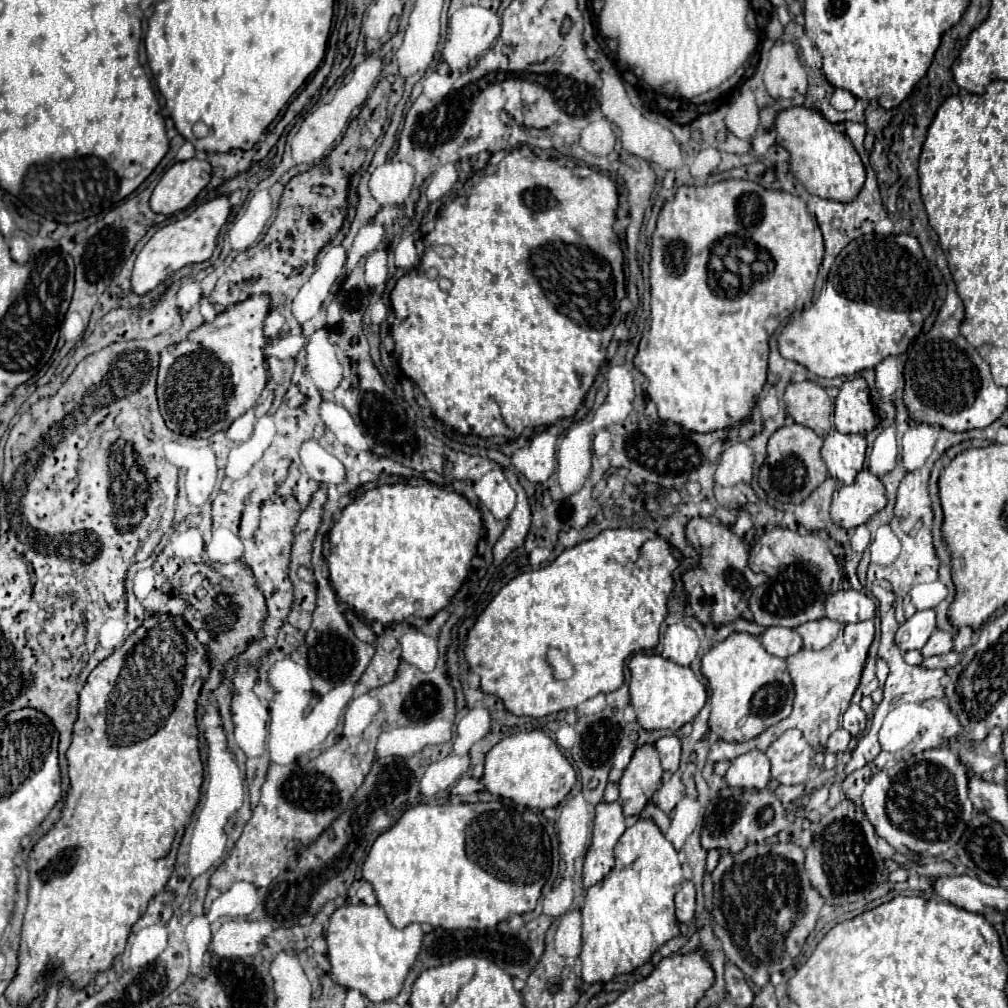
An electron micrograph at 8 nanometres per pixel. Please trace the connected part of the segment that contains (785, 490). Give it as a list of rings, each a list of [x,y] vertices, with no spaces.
[[[798,423],[780,427],[768,439],[768,455],[760,467],[758,485],[770,499],[776,499],[778,503],[798,505],[828,477],[828,469],[820,457],[820,449],[822,437],[818,437],[812,429]]]

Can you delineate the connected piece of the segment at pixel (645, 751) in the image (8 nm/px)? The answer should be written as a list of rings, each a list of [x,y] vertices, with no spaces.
[[[640,745],[634,751],[618,783],[626,817],[638,815],[644,809],[644,805],[654,795],[654,791],[660,787],[660,779],[662,779],[662,767],[660,767],[660,757],[656,753],[656,747]]]

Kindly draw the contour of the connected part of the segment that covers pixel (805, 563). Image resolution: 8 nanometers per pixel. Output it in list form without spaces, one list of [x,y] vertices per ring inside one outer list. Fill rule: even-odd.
[[[776,526],[766,531],[752,545],[749,566],[754,572],[766,573],[768,577],[768,581],[758,585],[748,599],[748,609],[752,611],[754,621],[762,627],[798,627],[802,623],[822,619],[826,597],[838,591],[844,581],[844,571],[830,553],[826,541],[818,532],[806,531],[802,527],[792,531]],[[757,542],[762,547],[755,547]]]

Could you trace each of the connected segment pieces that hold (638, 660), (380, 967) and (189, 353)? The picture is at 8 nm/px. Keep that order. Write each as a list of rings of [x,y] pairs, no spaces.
[[[636,653],[630,663],[630,705],[636,711],[638,723],[644,729],[670,729],[676,731],[692,721],[706,703],[706,687],[698,681],[690,667],[676,665],[660,655]]]
[[[346,903],[342,907],[336,907],[324,931],[328,945],[326,955],[332,967],[330,977],[346,989],[358,989],[372,1003],[390,1001],[400,993],[402,983],[420,951],[424,935],[425,929],[421,923],[396,929],[378,905],[370,907],[364,903]]]
[[[268,295],[248,297],[160,353],[156,393],[160,413],[170,431],[208,439],[254,407],[266,387],[264,349],[268,339],[262,327],[268,311]]]

